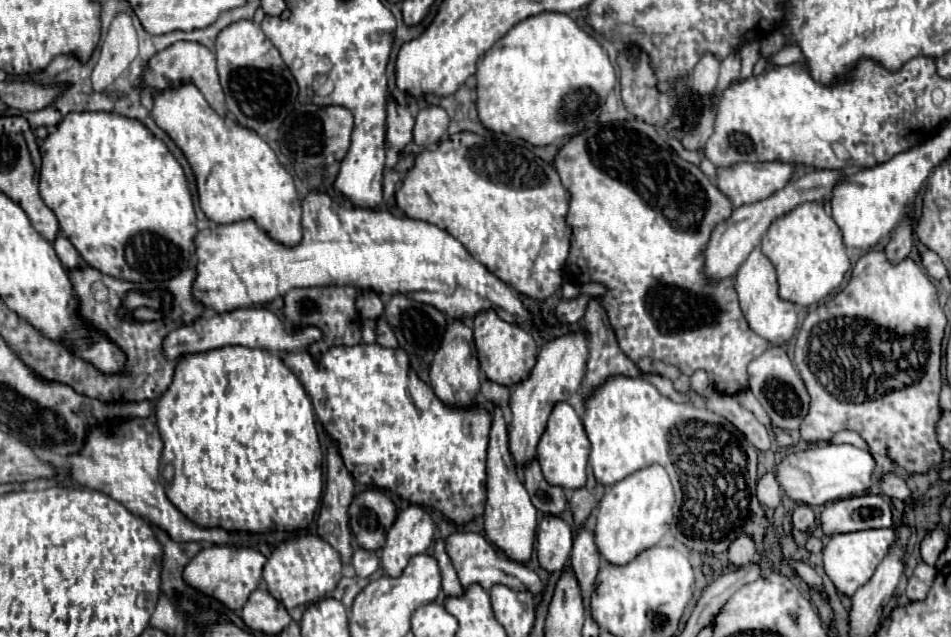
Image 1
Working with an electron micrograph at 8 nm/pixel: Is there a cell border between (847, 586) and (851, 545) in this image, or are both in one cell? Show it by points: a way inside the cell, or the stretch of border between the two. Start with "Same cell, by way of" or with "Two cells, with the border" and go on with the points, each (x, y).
Same cell, by way of (845, 585)

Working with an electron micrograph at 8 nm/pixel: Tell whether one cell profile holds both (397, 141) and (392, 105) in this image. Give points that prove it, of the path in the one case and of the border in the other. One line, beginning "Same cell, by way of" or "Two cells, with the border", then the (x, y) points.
Same cell, by way of (393, 135)

